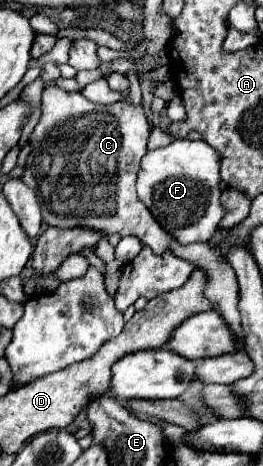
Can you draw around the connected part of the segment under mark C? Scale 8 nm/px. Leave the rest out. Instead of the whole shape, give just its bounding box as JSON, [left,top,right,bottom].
[20,85,244,351]

